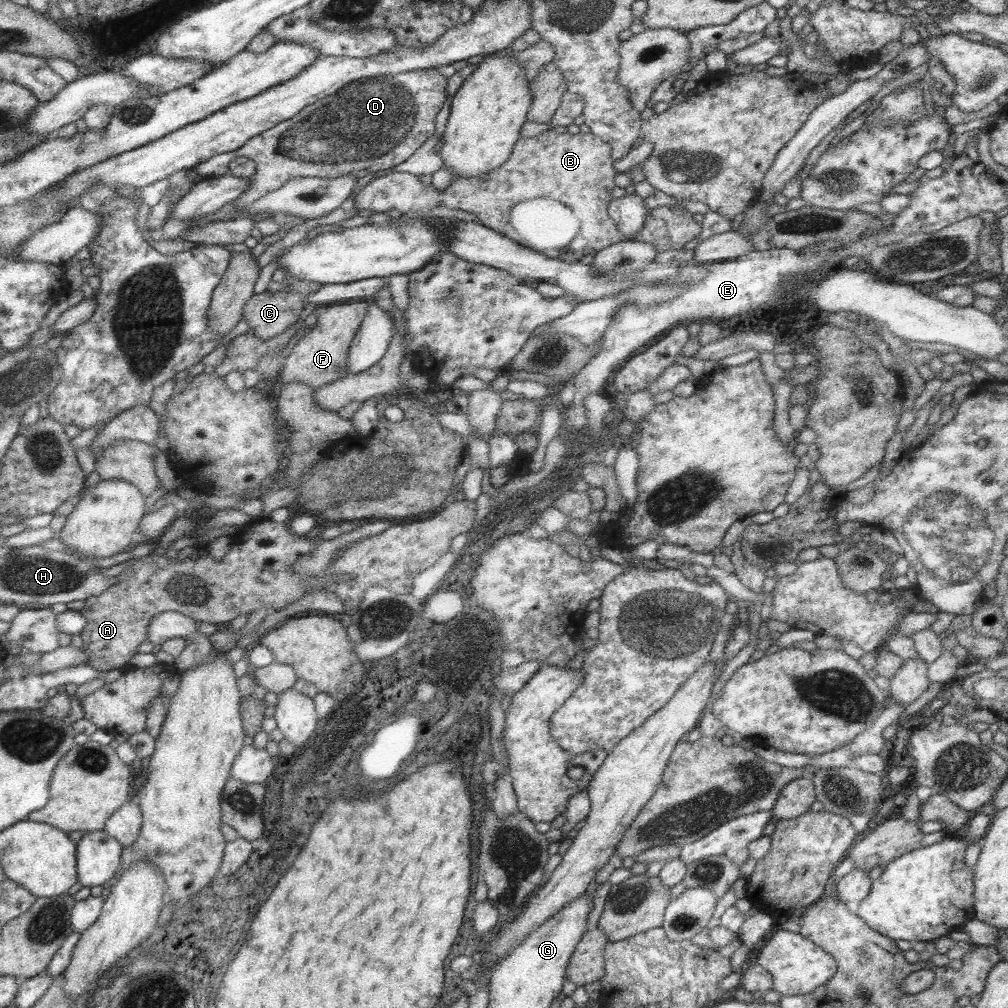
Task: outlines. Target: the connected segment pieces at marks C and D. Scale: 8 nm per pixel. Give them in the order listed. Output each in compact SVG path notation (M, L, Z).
M284 273L283 282L288 284L288 290L271 292L262 292L252 294L249 300L245 301L242 310L242 320L247 323L249 332L261 340L269 340L277 334L283 333L289 326L298 320L299 312L303 309L304 298L311 293L314 293L321 284L315 282L301 281L289 277Z
M433 67L352 80L336 89L334 93L304 106L291 118L278 122L273 125L273 128L268 128L257 136L252 136L237 150L212 156L193 168L203 178L213 178L227 174L227 164L236 156L245 156L253 160L256 169L250 178L250 185L241 196L229 202L231 207L252 205L257 198L271 194L287 182L287 179L296 176L335 178L351 175L357 180L366 173L377 173L385 168L391 169L392 166L407 160L408 156L411 156L430 136L434 135L434 120L445 101L445 85L446 78Z

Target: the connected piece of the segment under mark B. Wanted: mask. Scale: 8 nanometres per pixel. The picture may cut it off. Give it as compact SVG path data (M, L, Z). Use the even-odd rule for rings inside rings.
M549 129L533 137L519 137L508 159L497 168L481 174L481 178L457 177L444 190L437 190L433 185L423 184L418 176L391 170L389 174L375 177L359 192L355 192L353 205L359 211L370 210L374 213L395 209L400 213L425 214L437 207L462 210L475 215L482 226L507 236L517 245L547 257L559 258L566 263L575 263L583 256L595 255L597 251L623 241L623 236L617 232L615 224L607 215L609 193L614 189L613 176L616 172L613 169L611 149L609 144L590 132L570 134L566 130L559 133Z

